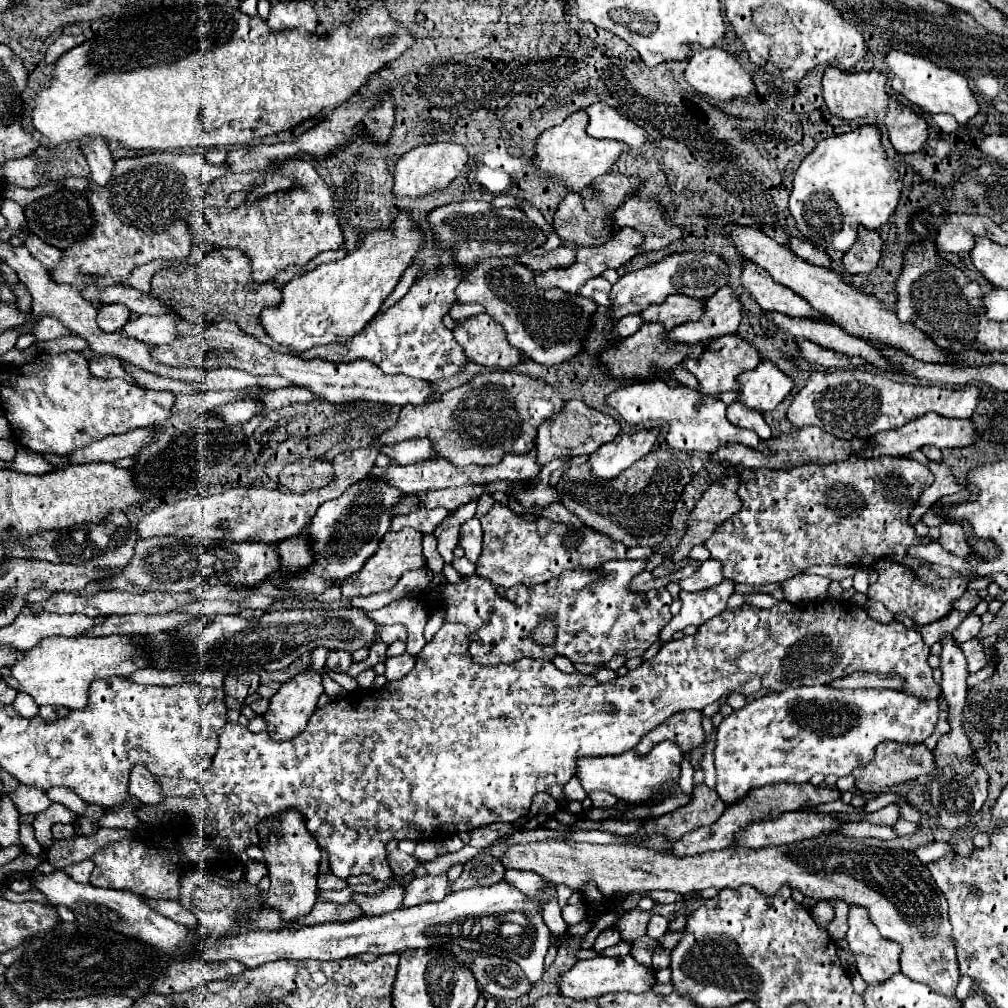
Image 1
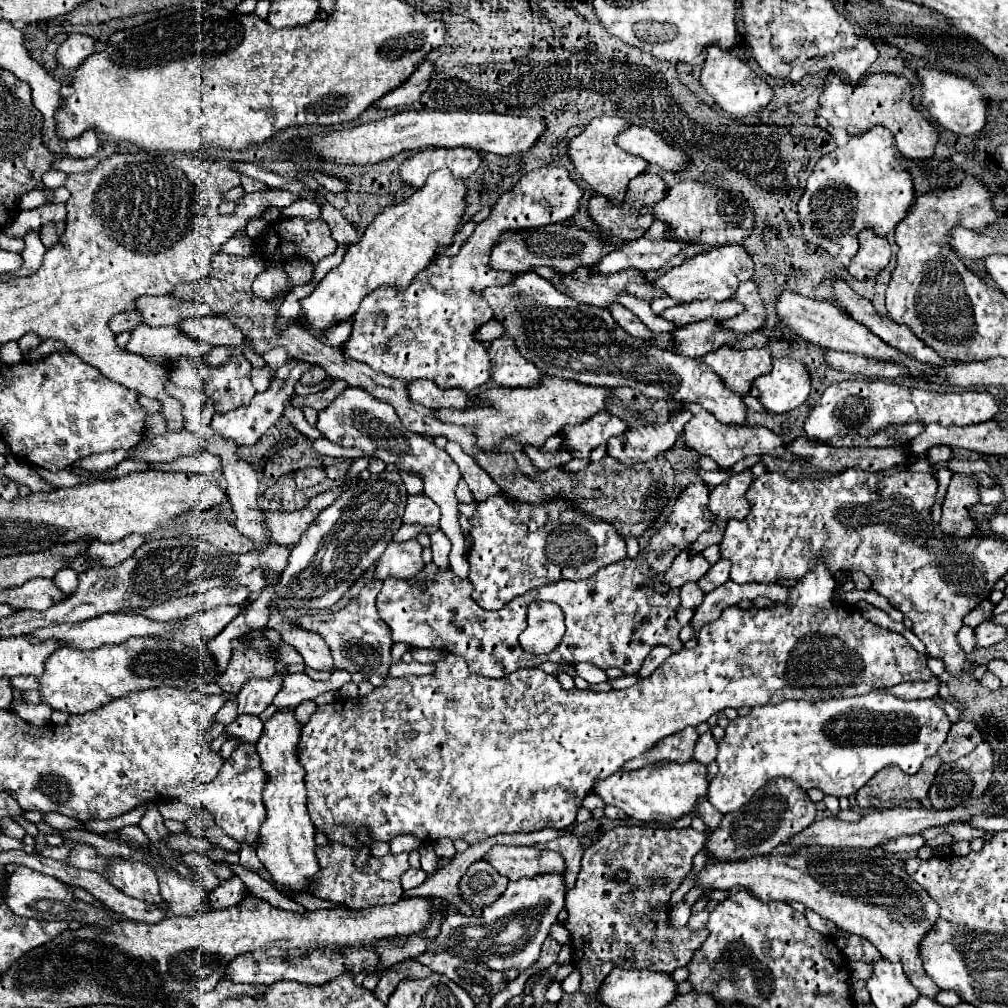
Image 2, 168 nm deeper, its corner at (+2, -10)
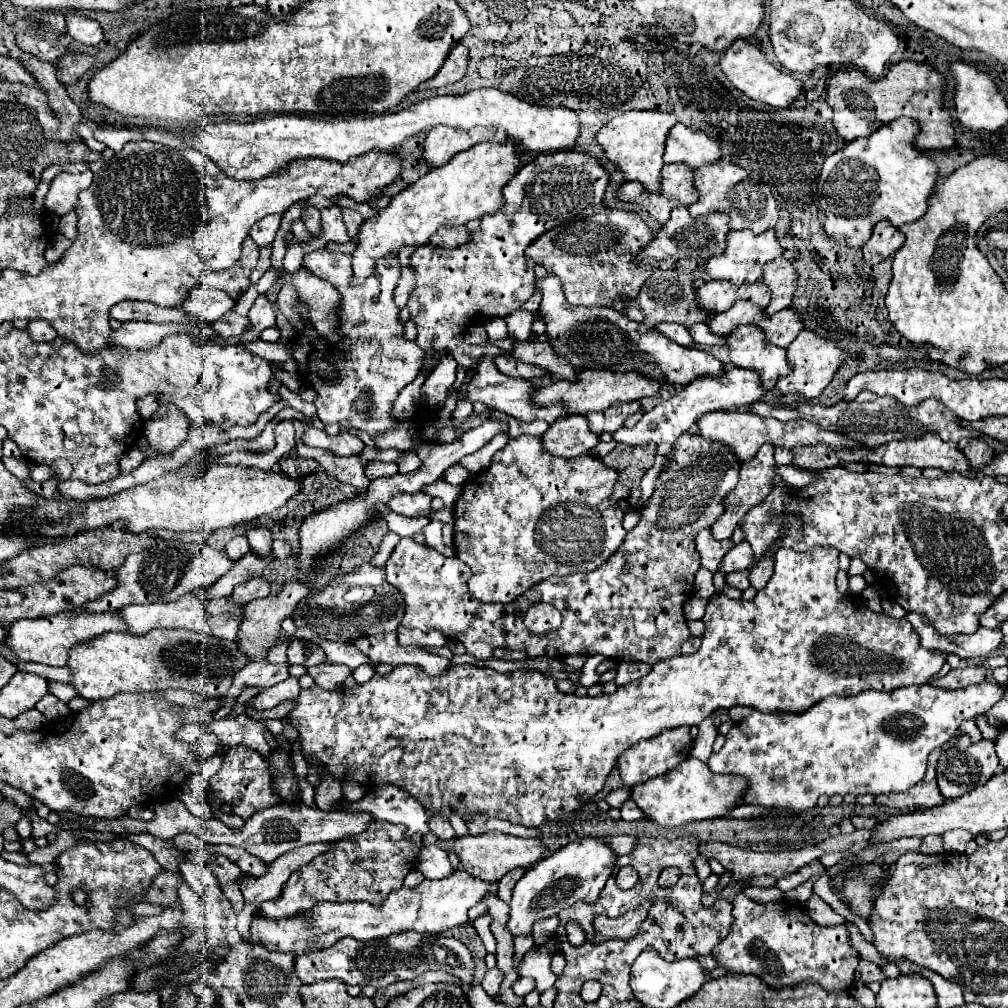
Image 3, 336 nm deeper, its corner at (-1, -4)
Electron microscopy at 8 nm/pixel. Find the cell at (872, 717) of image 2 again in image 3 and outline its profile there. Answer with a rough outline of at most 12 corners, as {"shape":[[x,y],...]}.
{"shape":[[932,684],[752,710],[708,758],[748,804],[918,784],[1006,688]]}

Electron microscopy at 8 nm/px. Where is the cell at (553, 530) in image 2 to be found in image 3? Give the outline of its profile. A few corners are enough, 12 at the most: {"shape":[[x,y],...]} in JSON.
{"shape":[[512,438],[454,502],[470,594],[508,604],[622,544],[618,474]]}

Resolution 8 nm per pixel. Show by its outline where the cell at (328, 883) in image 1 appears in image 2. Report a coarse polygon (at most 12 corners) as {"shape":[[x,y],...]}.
{"shape":[[343,844],[317,848],[320,870],[308,888],[353,910],[395,904],[409,854],[353,866]]}

